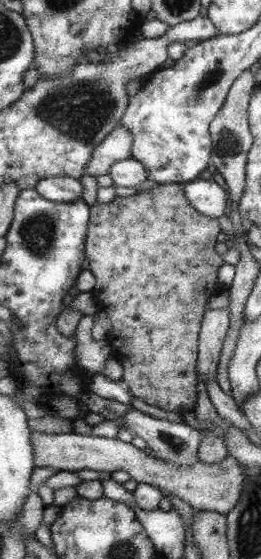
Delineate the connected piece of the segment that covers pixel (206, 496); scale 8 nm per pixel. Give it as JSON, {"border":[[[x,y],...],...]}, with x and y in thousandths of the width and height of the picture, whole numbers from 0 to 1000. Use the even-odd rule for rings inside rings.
{"border":[[[119,775],[123,821],[146,837],[195,835],[249,844],[307,839],[425,846],[475,843],[513,864],[567,864],[636,886],[667,886],[709,896],[747,914],[824,914],[870,919],[920,891],[935,866],[931,839],[881,812],[835,828],[751,826],[736,832],[659,832],[582,814],[559,816],[536,803],[452,784],[264,775]]]}

